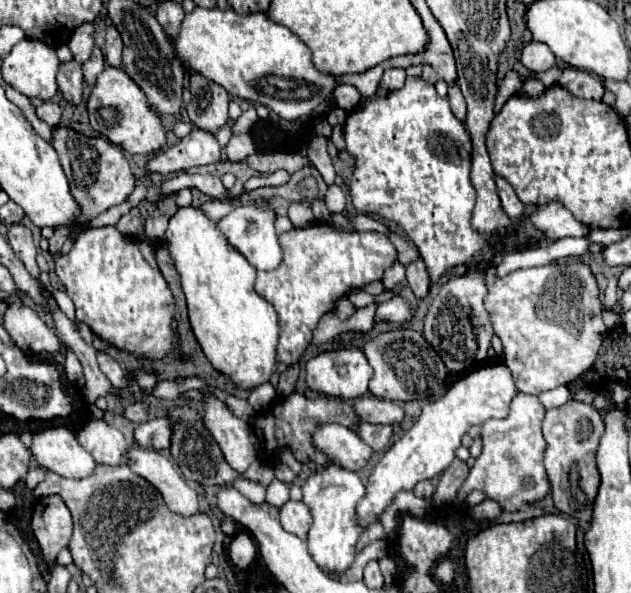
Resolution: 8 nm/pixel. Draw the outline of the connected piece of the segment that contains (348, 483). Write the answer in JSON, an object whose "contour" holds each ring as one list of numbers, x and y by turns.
{"contour":[[328,465,320,473,310,475,308,481,302,485,302,491,302,501,312,513,312,525,306,539,308,553,320,569,340,575,342,571,352,567,356,557,356,543,360,533,364,531,358,525,356,515,356,505,364,497,364,485,356,473,336,465]]}

